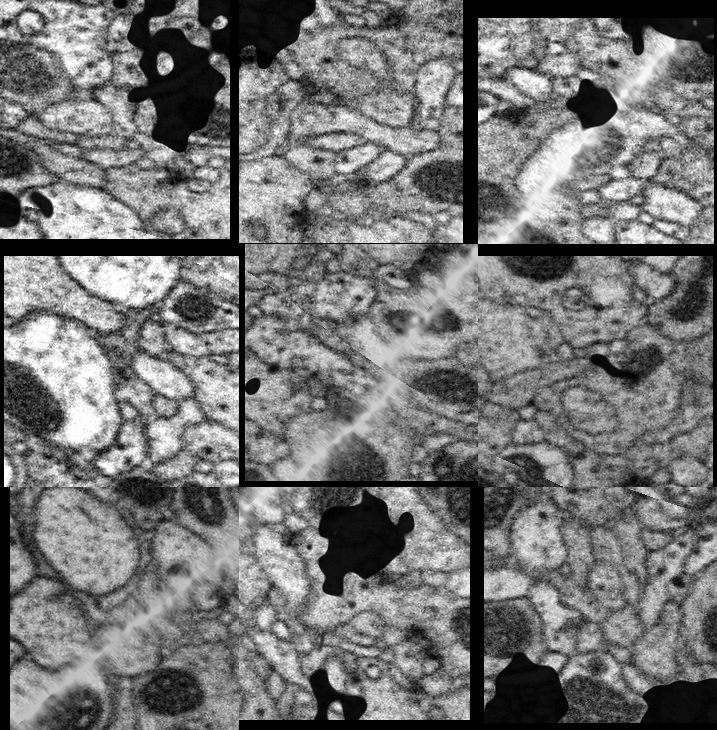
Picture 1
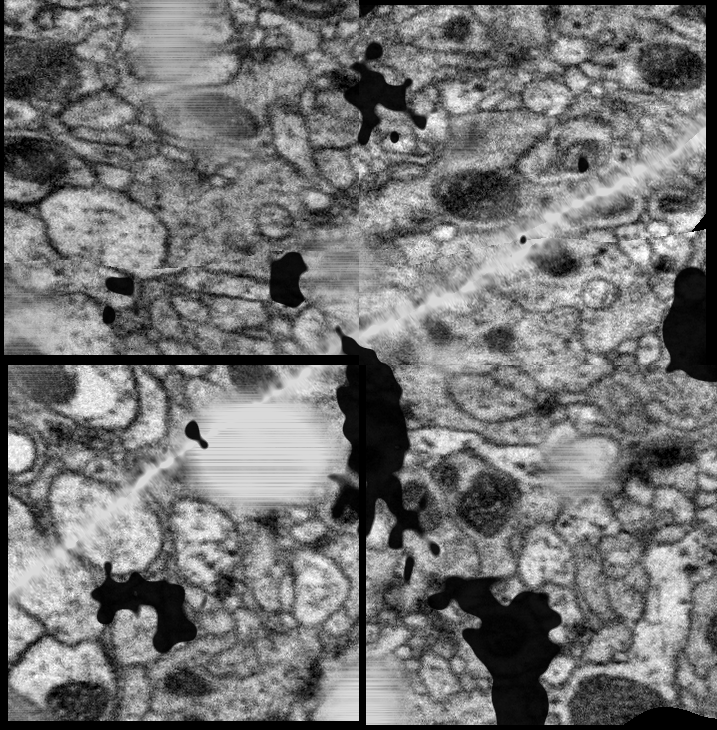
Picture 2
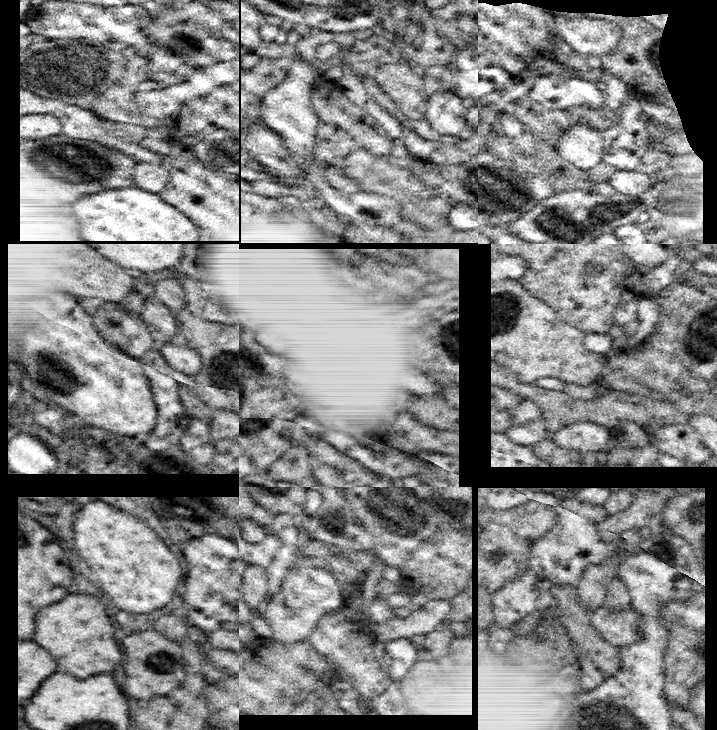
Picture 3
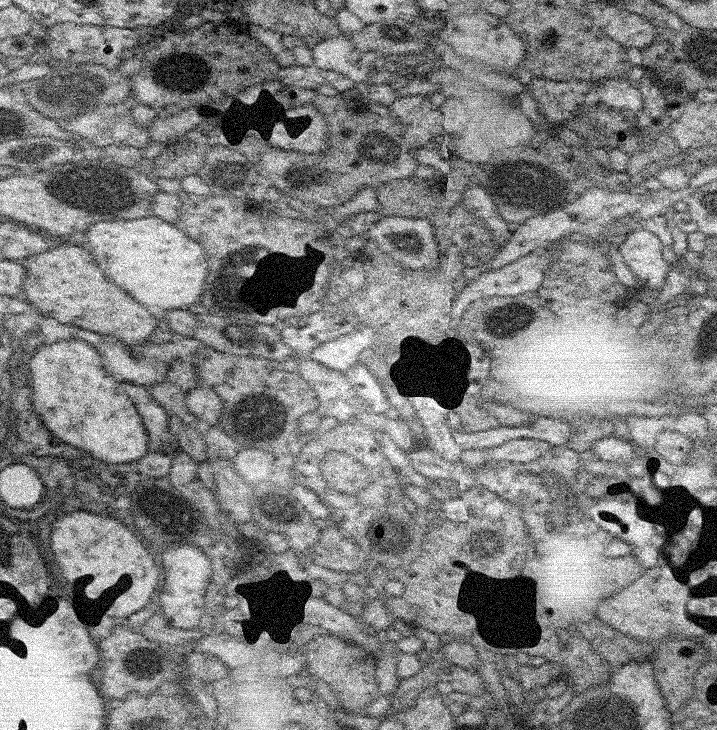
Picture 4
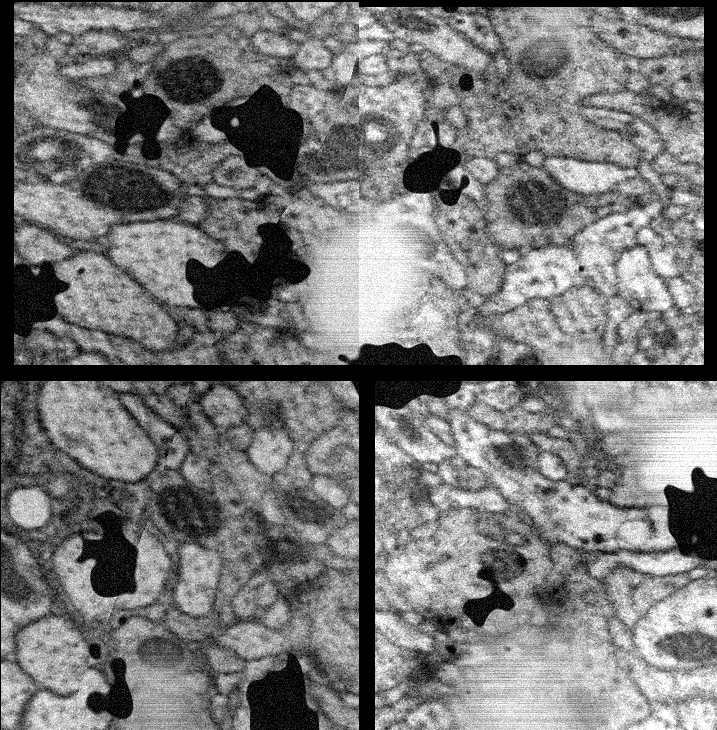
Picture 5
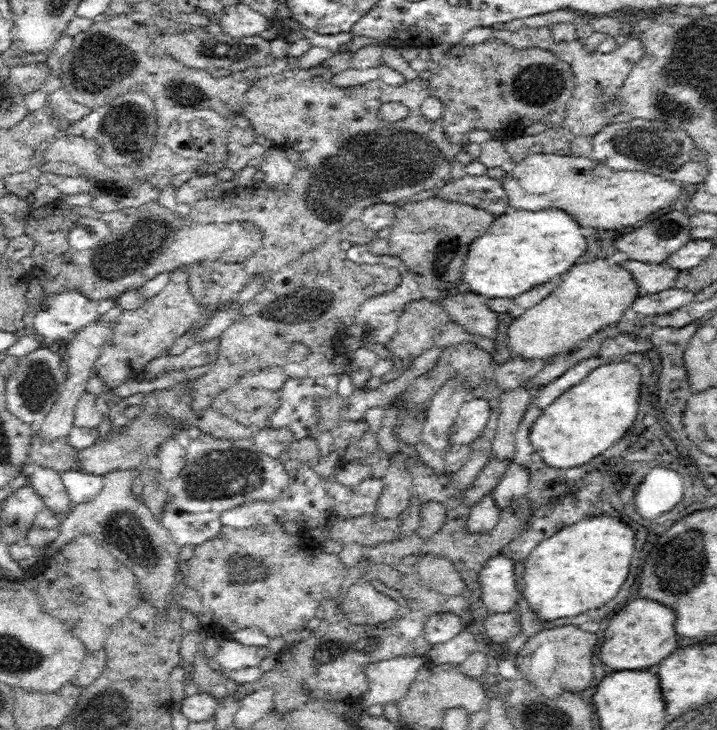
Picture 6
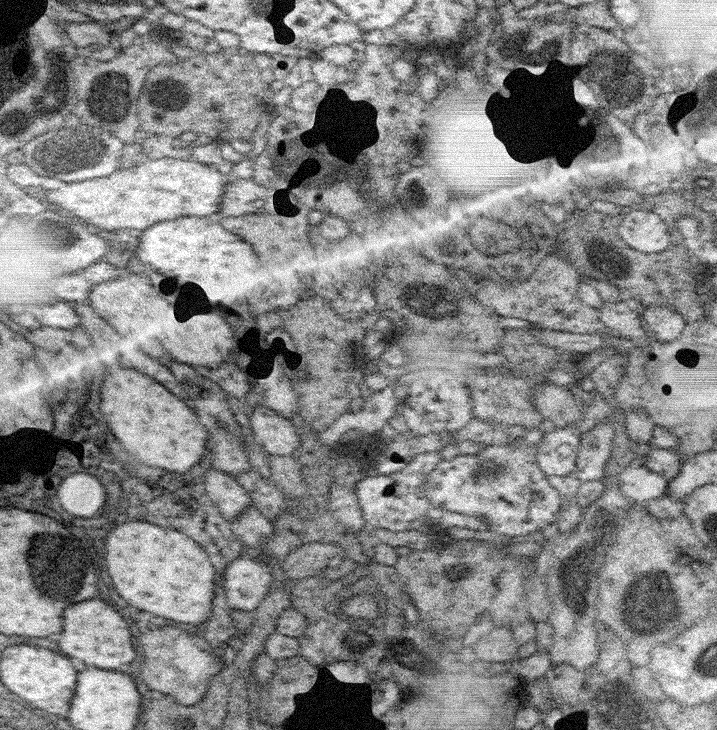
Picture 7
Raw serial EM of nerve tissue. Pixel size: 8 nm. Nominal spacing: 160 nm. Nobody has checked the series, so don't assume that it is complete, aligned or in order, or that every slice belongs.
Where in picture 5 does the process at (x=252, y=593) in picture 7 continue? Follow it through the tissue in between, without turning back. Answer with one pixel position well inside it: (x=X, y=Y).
(x=199, y=568)

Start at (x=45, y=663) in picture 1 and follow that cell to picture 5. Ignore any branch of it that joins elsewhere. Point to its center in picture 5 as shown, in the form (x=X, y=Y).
(x=52, y=651)

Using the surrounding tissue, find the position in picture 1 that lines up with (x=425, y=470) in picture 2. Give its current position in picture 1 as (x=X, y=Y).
(x=421, y=474)

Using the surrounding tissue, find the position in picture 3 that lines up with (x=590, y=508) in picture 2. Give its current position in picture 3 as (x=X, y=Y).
(x=566, y=526)

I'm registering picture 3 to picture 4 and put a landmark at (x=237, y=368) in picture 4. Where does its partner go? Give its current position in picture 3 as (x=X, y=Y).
(x=227, y=334)

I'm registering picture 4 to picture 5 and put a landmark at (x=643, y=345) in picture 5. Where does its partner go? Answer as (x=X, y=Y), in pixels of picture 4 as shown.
(x=650, y=336)

